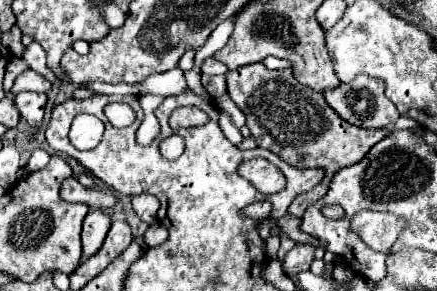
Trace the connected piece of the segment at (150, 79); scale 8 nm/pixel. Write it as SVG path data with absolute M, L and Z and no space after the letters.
M173 68L161 74L151 74L145 80L137 84L105 84L105 82L91 82L85 88L91 88L99 94L133 94L133 96L143 96L143 94L155 94L155 96L171 96L179 94L183 88L187 88L185 76L181 68Z

